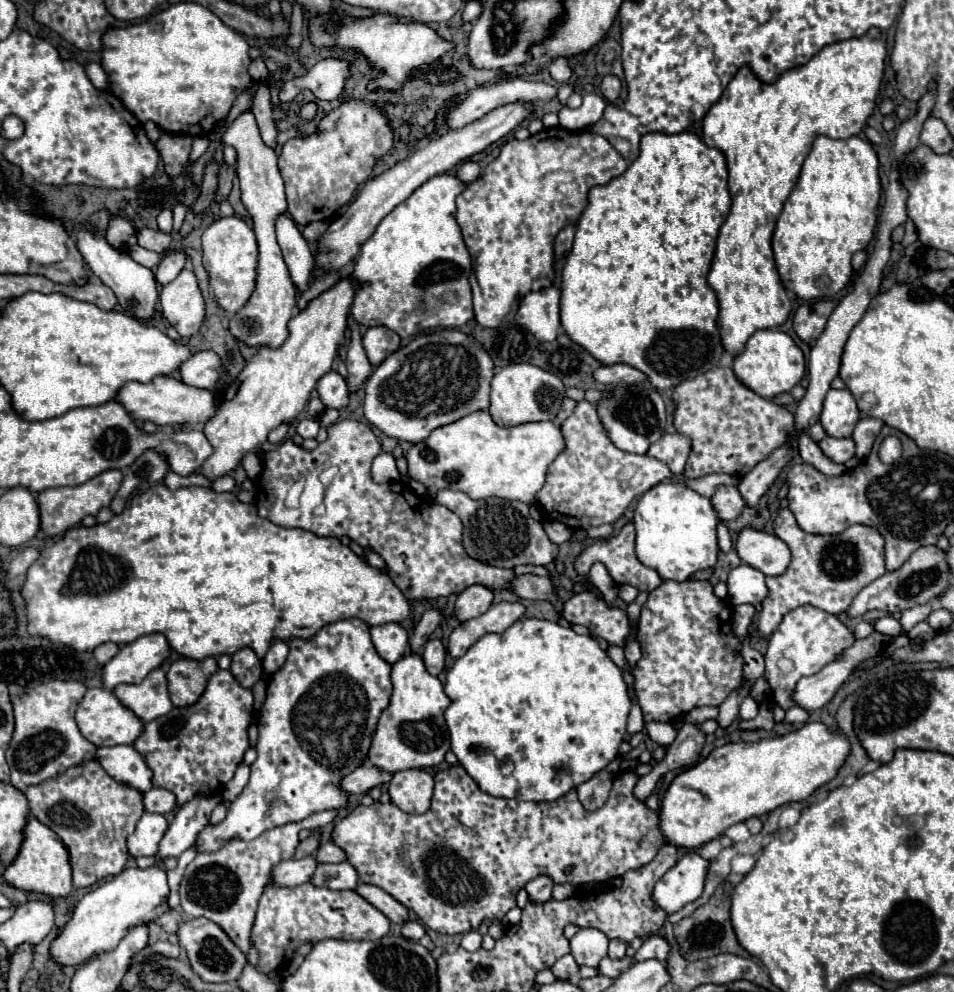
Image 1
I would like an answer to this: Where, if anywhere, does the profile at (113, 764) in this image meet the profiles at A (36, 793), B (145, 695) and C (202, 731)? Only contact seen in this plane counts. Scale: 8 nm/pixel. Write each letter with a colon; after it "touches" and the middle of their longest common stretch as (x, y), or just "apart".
A: touches (115, 778)
B: apart
C: touches (146, 762)

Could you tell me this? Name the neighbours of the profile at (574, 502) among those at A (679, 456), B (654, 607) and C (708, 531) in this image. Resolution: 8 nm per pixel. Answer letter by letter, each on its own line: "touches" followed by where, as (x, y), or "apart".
A: touches (663, 463)
B: apart
C: touches (650, 487)

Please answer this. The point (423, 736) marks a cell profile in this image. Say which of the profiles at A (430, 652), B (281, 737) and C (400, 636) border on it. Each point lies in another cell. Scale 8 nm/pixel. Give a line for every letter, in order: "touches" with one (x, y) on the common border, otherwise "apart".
A: touches (427, 669)
B: touches (381, 713)
C: touches (399, 658)

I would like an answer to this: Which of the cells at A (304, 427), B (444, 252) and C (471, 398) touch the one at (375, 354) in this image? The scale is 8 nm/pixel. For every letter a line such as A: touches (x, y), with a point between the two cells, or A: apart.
A: apart
B: touches (387, 329)
C: touches (389, 354)

